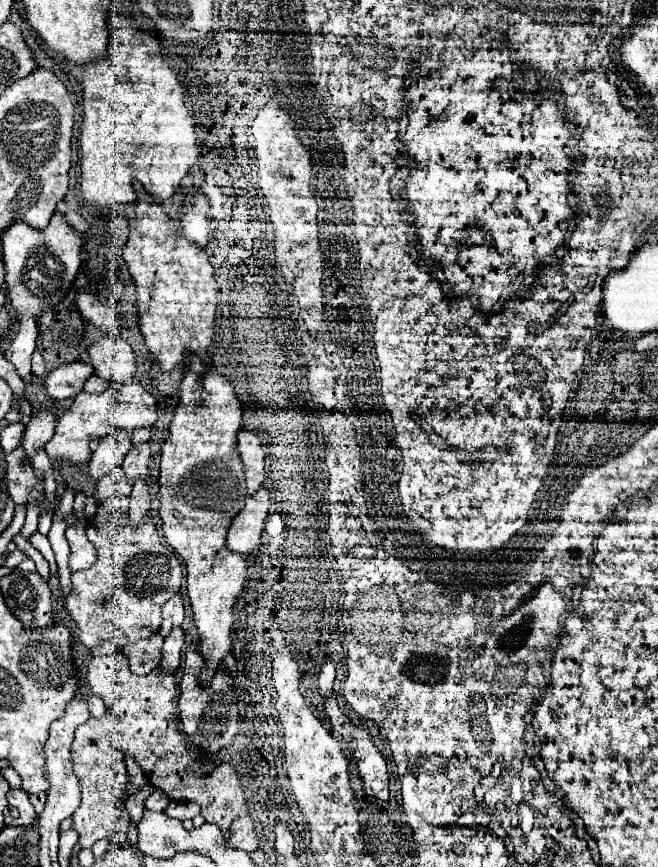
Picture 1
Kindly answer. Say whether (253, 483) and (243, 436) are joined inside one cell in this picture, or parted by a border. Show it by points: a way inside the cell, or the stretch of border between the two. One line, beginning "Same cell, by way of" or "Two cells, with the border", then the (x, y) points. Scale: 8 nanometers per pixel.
Same cell, by way of (247, 450)

